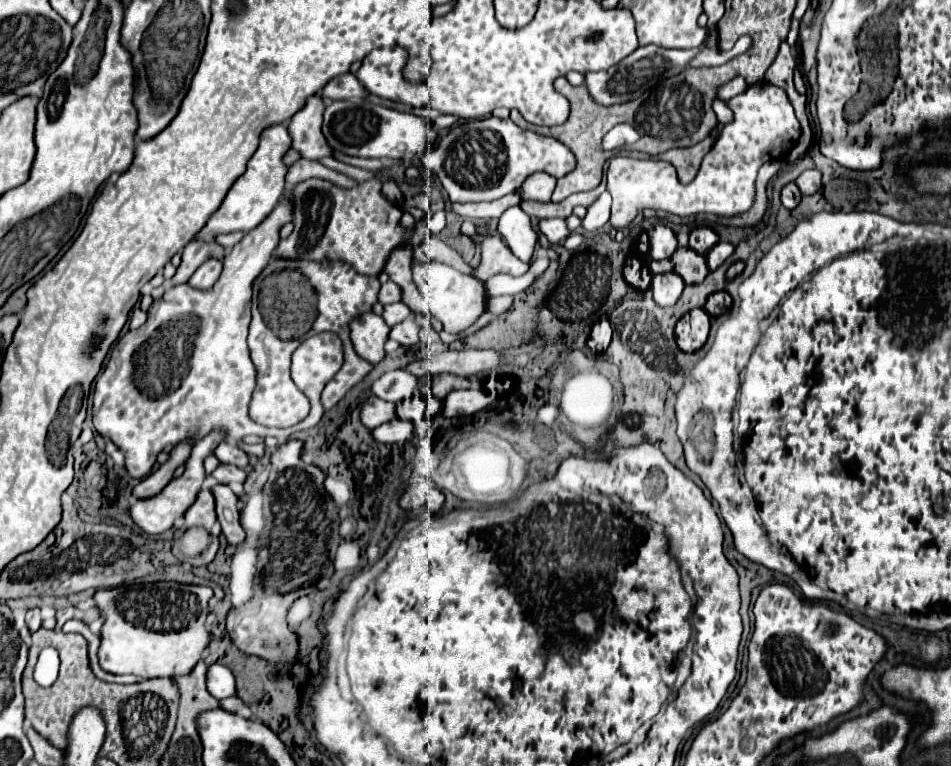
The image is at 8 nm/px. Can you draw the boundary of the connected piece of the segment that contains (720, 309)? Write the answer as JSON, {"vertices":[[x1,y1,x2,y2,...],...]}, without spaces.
{"vertices":[[720,290,720,292,712,294,712,298,708,298,708,302,704,304,704,310,706,310,710,316,716,318,716,316,728,312,730,306,732,306,732,298,730,298,730,294,726,294,724,290]]}

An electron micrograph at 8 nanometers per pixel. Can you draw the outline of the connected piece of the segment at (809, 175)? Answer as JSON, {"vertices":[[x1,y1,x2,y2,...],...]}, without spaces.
{"vertices":[[816,168,814,170,806,170,796,178,796,186,800,188,802,194,814,194,814,192,818,192,822,188,820,178,822,178,820,170,816,170]]}

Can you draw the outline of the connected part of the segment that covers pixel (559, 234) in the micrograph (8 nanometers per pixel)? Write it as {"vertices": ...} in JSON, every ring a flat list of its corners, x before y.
{"vertices":[[550,218,550,220,540,220,538,222,540,232,548,238,550,244,560,244,564,238,570,234,566,228,566,222,562,218]]}

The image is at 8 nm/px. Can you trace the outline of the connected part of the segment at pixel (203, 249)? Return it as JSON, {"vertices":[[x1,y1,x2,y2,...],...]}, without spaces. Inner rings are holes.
{"vertices":[[192,240,184,252,182,252,182,264,176,272,176,276,172,278,172,284,184,284,190,280,192,272,204,264,206,260,210,258,216,258,216,260,222,260,224,258,224,248,216,242,200,242,200,240]]}

